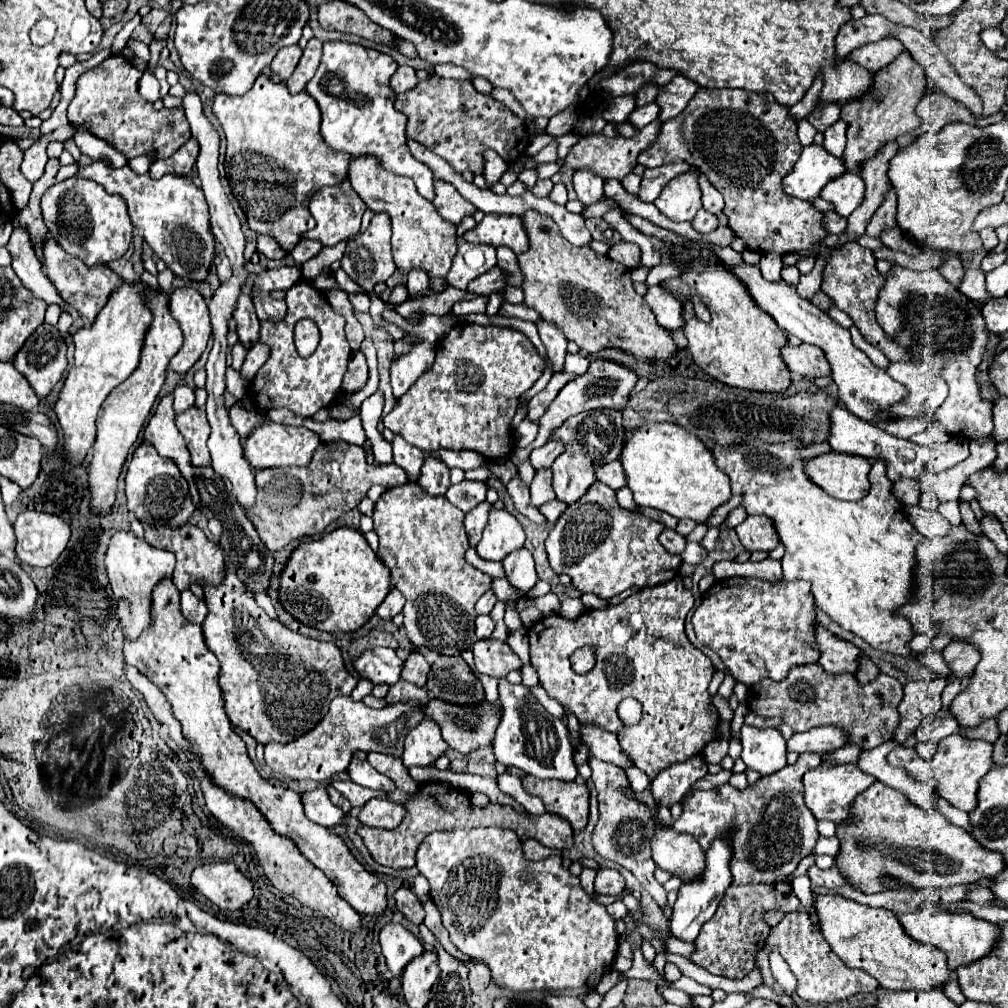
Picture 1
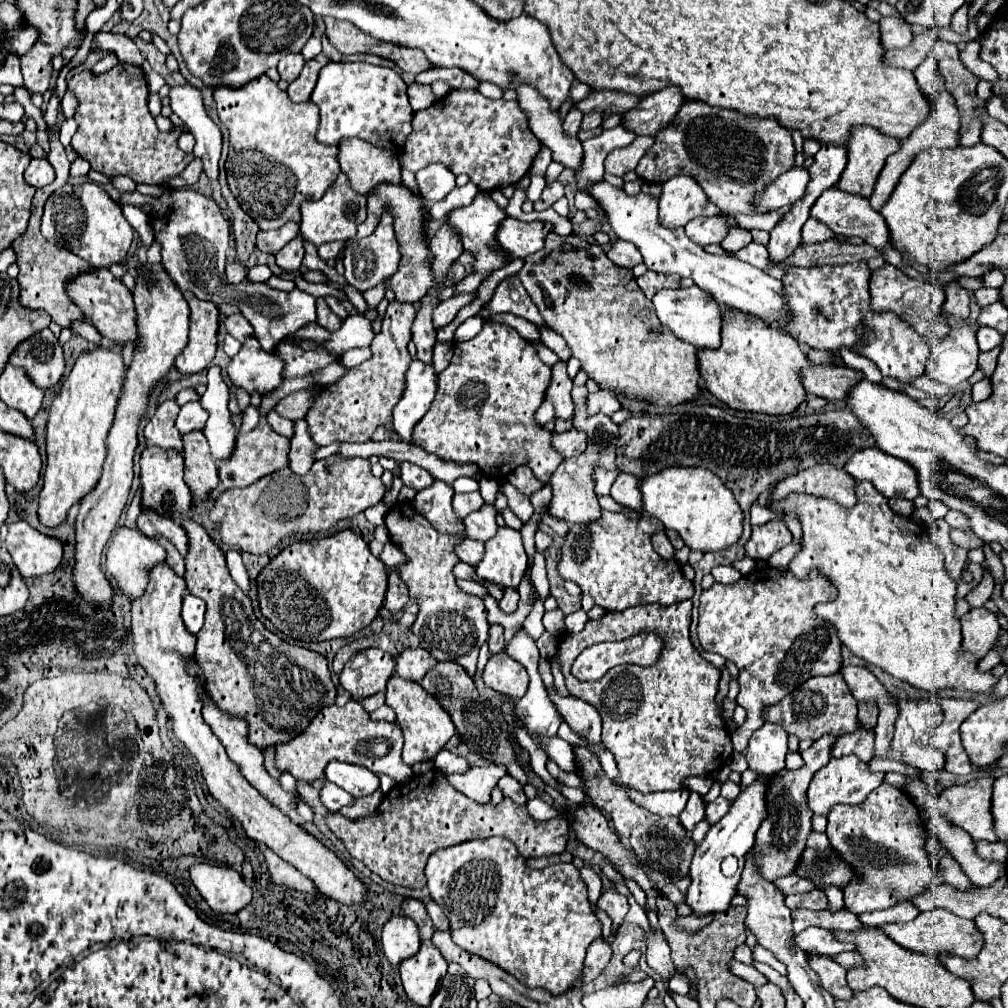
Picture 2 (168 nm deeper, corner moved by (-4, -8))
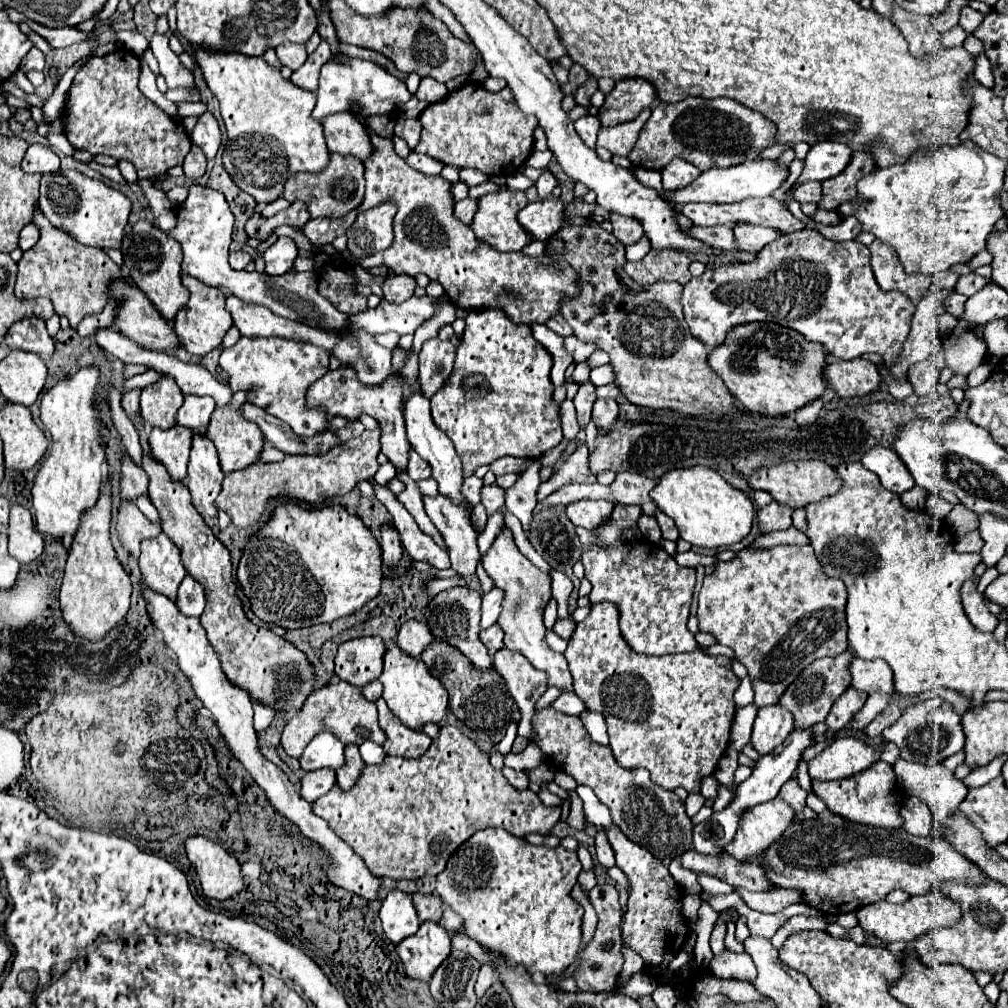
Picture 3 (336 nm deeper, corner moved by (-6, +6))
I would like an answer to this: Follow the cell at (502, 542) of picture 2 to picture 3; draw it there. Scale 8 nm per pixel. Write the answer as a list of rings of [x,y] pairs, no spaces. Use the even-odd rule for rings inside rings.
[[[505,526],[499,536],[493,540],[487,554],[481,558],[485,572],[493,578],[497,588],[505,590],[505,606],[499,616],[499,626],[505,632],[505,646],[509,650],[519,650],[535,668],[547,672],[547,684],[559,688],[561,692],[573,692],[573,676],[569,674],[567,660],[563,654],[553,652],[545,642],[545,626],[543,626],[543,608],[551,598],[551,578],[543,574],[537,566],[533,566],[517,548],[513,532]]]

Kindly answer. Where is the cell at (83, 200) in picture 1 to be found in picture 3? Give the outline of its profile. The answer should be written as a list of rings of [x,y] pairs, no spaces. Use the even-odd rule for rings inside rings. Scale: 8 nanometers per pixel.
[[[59,170],[41,178],[39,208],[55,228],[65,230],[85,246],[97,246],[107,252],[111,248],[121,248],[127,218],[131,214],[131,200],[103,180],[89,178],[77,170]]]

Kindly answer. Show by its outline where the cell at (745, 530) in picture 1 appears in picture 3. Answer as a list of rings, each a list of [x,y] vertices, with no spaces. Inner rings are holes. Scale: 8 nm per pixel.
[[[771,502],[769,506],[765,506],[757,512],[759,530],[763,534],[775,532],[775,530],[787,530],[791,526],[791,514],[793,514],[793,510],[789,506],[781,506],[779,502]]]

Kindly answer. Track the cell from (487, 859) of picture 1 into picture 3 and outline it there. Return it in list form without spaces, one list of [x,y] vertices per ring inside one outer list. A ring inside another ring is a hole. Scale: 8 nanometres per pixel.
[[[483,828],[479,832],[475,832],[467,842],[463,842],[463,846],[459,850],[453,852],[453,856],[449,858],[445,870],[441,874],[437,874],[437,894],[441,896],[441,900],[453,908],[455,914],[459,914],[463,918],[463,932],[471,938],[475,938],[477,942],[481,942],[483,946],[503,954],[509,962],[513,964],[521,964],[525,966],[525,970],[529,974],[535,974],[535,972],[541,972],[545,976],[551,976],[551,974],[561,974],[565,972],[565,968],[575,960],[577,956],[577,950],[579,950],[579,940],[581,940],[581,920],[583,920],[583,906],[571,896],[571,890],[573,886],[577,884],[577,878],[579,878],[579,872],[581,872],[581,862],[577,858],[577,852],[569,852],[565,850],[563,846],[557,846],[557,848],[547,848],[547,846],[533,846],[529,844],[525,838],[517,838],[513,834],[509,834],[507,830],[503,828]]]

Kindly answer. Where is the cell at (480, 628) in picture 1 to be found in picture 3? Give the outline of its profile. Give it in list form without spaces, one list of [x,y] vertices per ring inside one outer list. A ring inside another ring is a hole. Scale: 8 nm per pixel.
[[[493,624],[489,626],[487,630],[481,630],[481,640],[485,642],[485,646],[489,648],[489,652],[497,652],[499,648],[503,648],[503,630],[499,624]]]

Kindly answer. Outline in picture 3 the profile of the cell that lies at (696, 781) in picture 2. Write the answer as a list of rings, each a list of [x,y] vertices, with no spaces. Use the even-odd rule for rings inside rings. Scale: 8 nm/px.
[[[705,776],[701,780],[701,794],[705,798],[717,798],[717,786],[719,786],[719,782],[715,780],[715,776]]]

